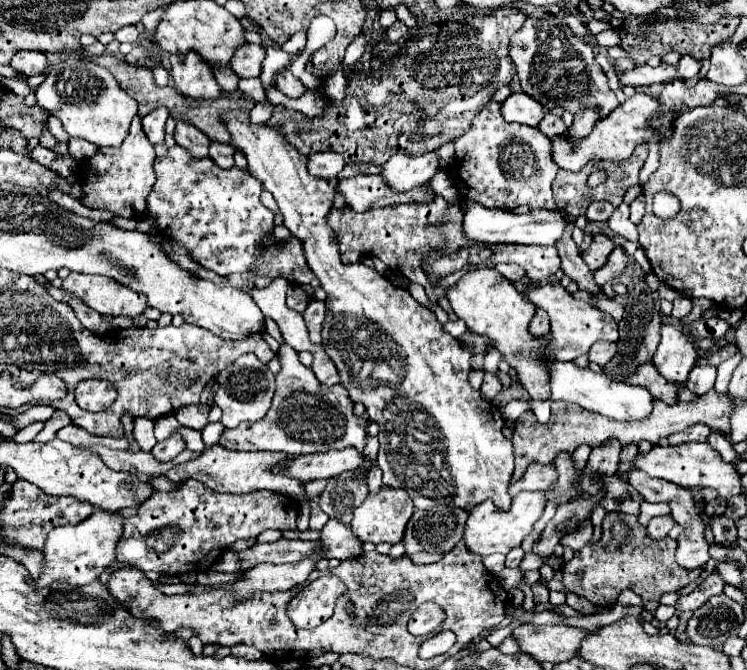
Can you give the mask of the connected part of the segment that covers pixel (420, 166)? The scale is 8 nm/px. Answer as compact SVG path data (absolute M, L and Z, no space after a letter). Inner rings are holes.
M436 153L392 155L382 165L382 177L386 185L396 193L404 193L418 185L428 183L436 171L438 171Z

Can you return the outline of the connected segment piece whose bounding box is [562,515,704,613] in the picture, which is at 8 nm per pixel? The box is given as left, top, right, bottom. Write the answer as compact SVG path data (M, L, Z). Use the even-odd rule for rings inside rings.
M628 515L626 521L632 525L632 533L630 537L622 543L622 547L614 553L606 553L604 551L604 535L598 543L588 543L584 549L576 551L574 557L570 561L564 563L562 567L562 575L564 575L564 587L584 599L588 599L590 603L596 603L596 607L610 607L614 605L616 597L620 591L630 589L636 595L642 597L644 607L648 607L648 611L656 611L658 607L658 599L664 593L670 591L678 591L694 581L698 581L704 573L704 567L696 567L696 569L684 569L676 563L674 559L674 551L678 547L678 543L670 537L664 539L650 539L644 525L638 521L636 515ZM576 571L584 571L584 577L580 581L576 581L574 573Z

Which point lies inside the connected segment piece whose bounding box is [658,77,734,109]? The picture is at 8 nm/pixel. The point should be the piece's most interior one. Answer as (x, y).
(677, 92)

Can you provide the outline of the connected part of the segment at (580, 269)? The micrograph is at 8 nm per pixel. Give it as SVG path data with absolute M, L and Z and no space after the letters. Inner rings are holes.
M566 229L566 237L562 237L562 241L558 241L558 245L556 245L558 255L560 255L560 259L562 259L562 271L564 271L568 277L572 277L574 281L578 281L578 285L580 285L582 289L594 293L594 291L598 291L598 285L594 283L592 273L590 273L590 269L586 267L584 259L580 257L578 247L576 247L576 243L572 241L570 233L572 233L572 229Z

